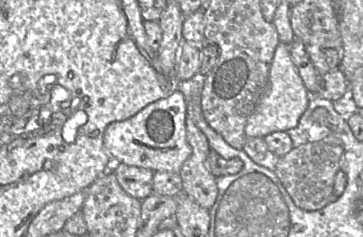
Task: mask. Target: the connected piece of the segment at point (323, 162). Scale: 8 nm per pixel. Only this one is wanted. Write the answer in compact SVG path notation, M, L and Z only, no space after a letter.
M326 138L292 148L280 157L273 170L293 202L305 211L319 210L336 201L335 178L342 170L343 148L337 140Z

